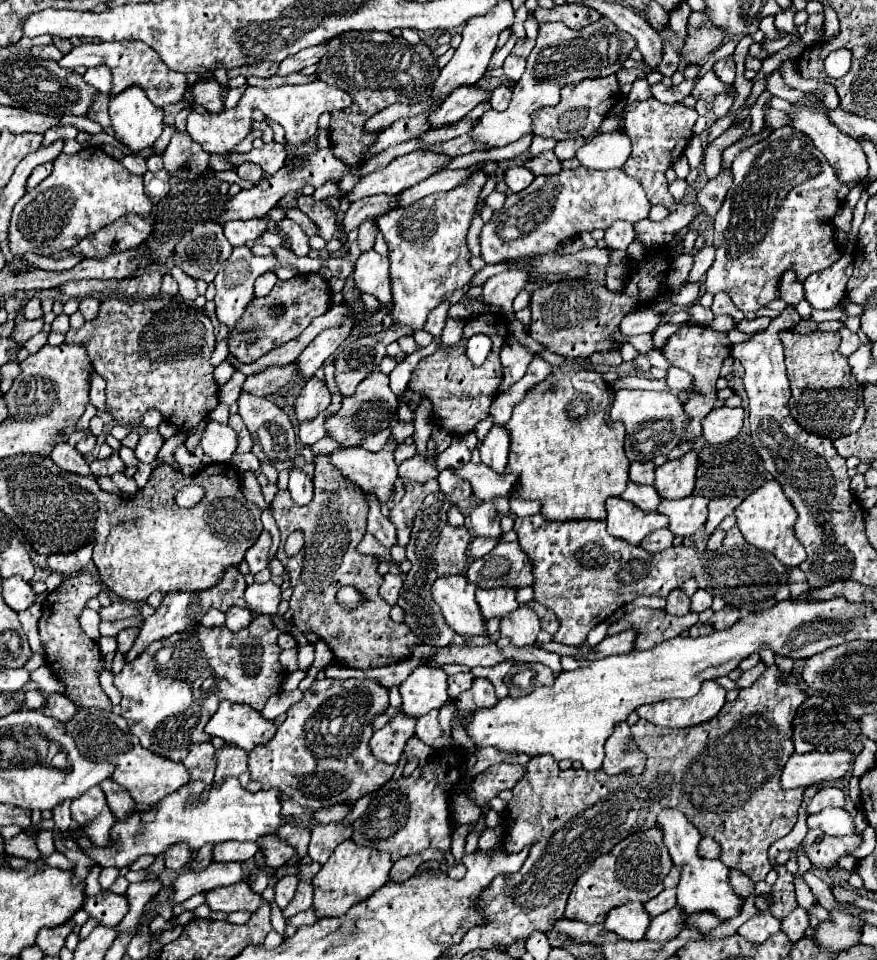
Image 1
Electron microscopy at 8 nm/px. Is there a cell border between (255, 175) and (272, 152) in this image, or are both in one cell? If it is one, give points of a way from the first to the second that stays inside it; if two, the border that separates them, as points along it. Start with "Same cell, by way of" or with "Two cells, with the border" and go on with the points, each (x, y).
Two cells, with the border (236, 169), (244, 162), (251, 162), (260, 165), (266, 174)

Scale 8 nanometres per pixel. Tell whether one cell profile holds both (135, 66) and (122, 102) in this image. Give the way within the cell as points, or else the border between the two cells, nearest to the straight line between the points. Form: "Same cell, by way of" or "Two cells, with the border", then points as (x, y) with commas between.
Two cells, with the border (110, 97), (124, 91), (131, 85), (138, 85), (147, 92), (149, 99), (157, 107), (163, 108)

